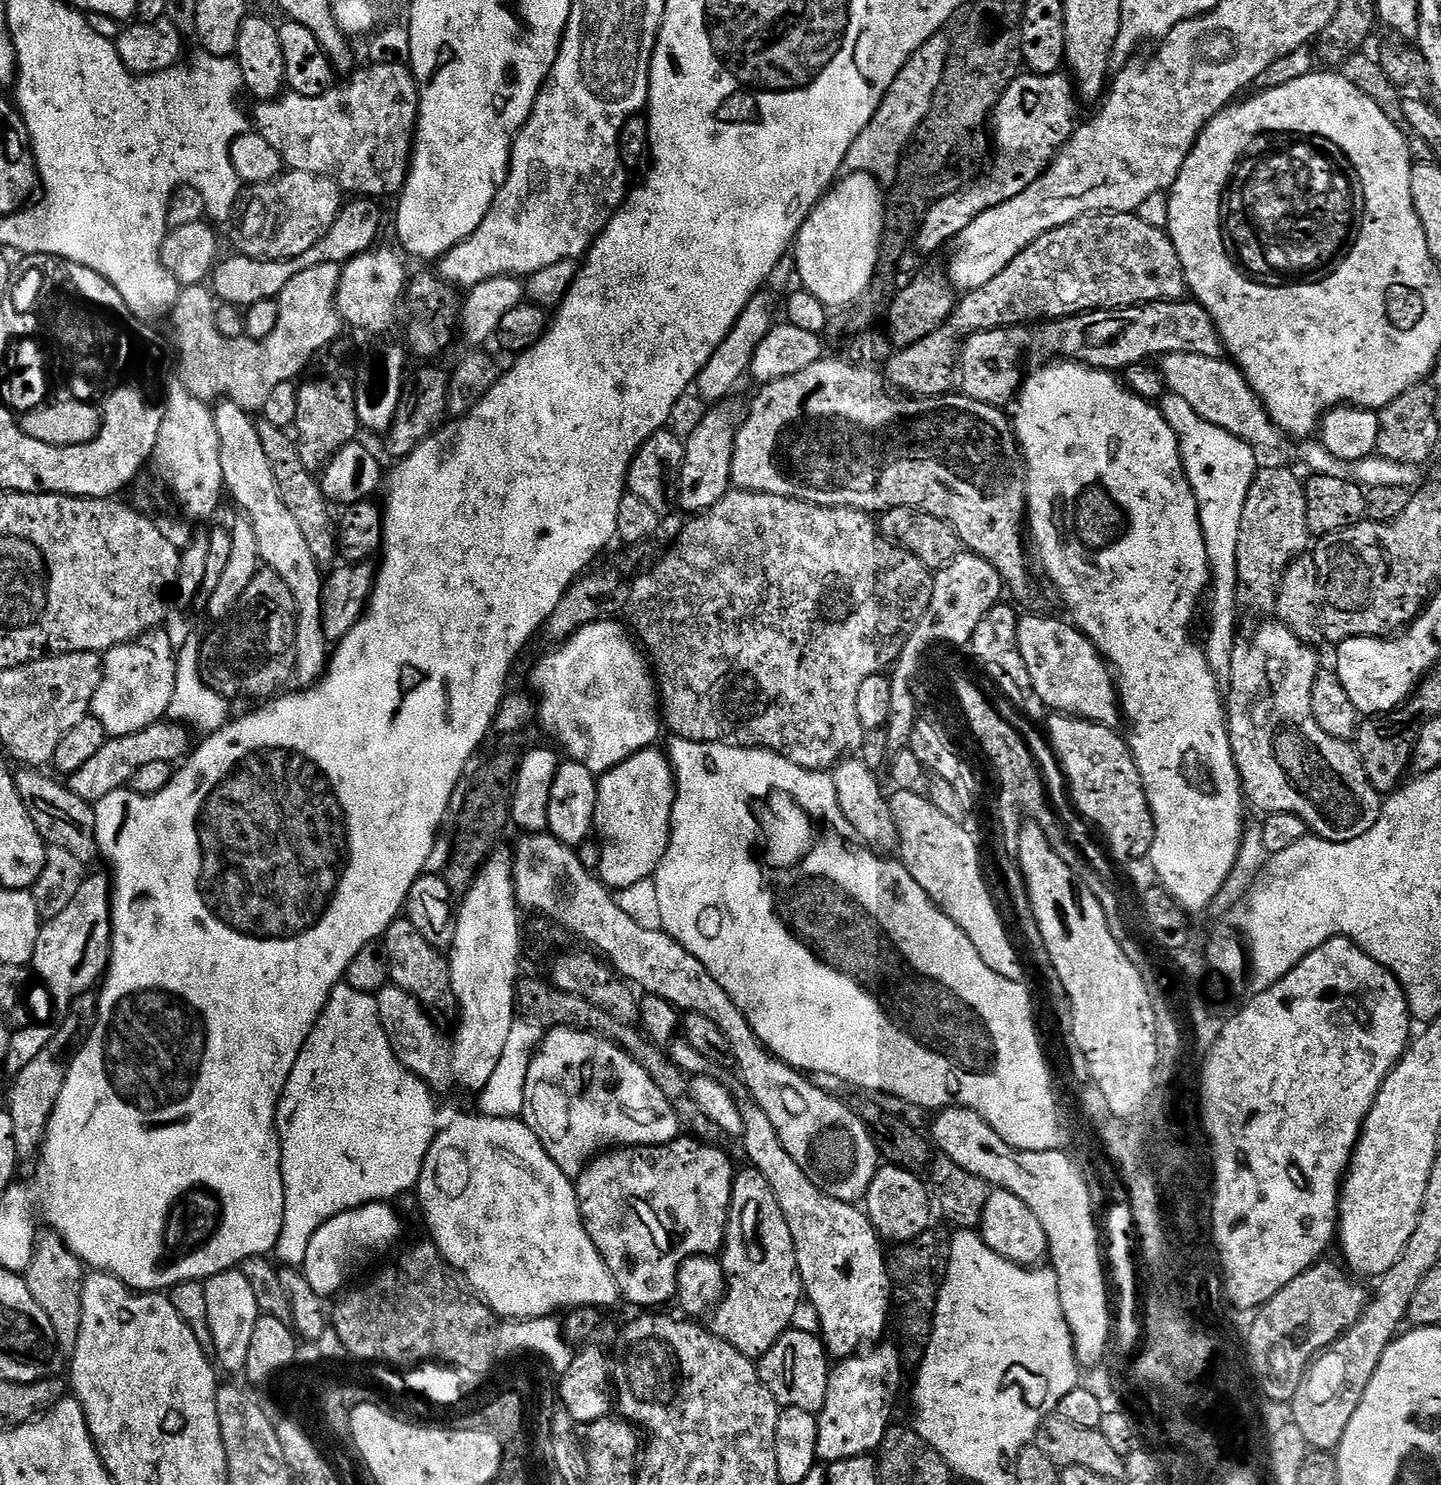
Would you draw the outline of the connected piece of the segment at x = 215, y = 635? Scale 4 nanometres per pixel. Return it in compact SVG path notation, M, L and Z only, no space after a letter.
M261 567L254 574L250 586L246 587L232 615L227 620L217 623L205 637L200 652L200 676L210 689L224 696L229 702L236 702L243 696L275 697L277 693L291 685L288 683L293 683L295 671L296 607L294 606L294 594L290 594L286 582L282 582L282 578L274 574L274 570Z

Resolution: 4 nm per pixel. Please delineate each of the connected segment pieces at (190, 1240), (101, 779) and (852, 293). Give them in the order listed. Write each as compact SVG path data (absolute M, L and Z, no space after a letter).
M196 1180L196 1184L180 1188L180 1192L172 1196L172 1204L168 1204L168 1212L164 1212L164 1224L160 1224L160 1260L156 1260L156 1264L160 1264L160 1268L176 1268L176 1264L208 1252L208 1244L224 1232L224 1220L228 1220L228 1204L224 1204L224 1196L220 1196L216 1184Z
M157 722L134 734L111 737L102 746L102 750L94 754L94 758L89 758L82 767L71 772L66 780L67 788L78 798L95 806L102 798L106 798L106 794L114 794L131 785L135 772L149 762L166 762L175 765L183 761L194 747L191 734L193 735L183 723Z
M847 173L824 193L824 197L812 208L812 213L804 220L800 233L794 241L796 258L795 275L801 280L803 291L810 293L828 310L847 309L870 286L880 253L880 239L884 229L885 189L870 173Z

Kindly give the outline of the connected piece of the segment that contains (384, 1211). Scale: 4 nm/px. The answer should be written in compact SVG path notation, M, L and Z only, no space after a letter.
M388 1202L363 1204L360 1208L351 1208L330 1218L318 1229L314 1238L310 1238L310 1246L306 1246L302 1265L306 1282L310 1282L314 1294L322 1298L335 1297L359 1268L366 1267L375 1256L386 1255L399 1242L404 1224L392 1207Z

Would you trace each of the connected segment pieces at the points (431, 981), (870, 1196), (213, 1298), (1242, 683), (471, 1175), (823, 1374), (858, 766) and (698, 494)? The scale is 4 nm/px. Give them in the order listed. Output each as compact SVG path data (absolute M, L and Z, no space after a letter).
M398 918L382 937L382 947L388 957L388 975L397 988L406 990L425 1006L449 1003L452 996L449 961L441 949L431 945L407 918Z
M884 1166L876 1173L874 1182L870 1182L866 1195L866 1215L876 1227L877 1233L885 1241L903 1242L918 1238L918 1234L929 1231L932 1224L934 1200L927 1183L919 1180L915 1171L899 1166Z
M240 1270L218 1274L203 1281L203 1286L206 1290L206 1314L210 1322L210 1334L214 1334L215 1363L228 1372L243 1373L246 1358L250 1354L250 1337L254 1335L254 1326L262 1315L257 1299L254 1298L253 1287Z
M1273 622L1273 624L1260 624L1252 632L1249 640L1237 639L1232 651L1232 669L1230 678L1226 681L1226 719L1228 721L1228 737L1232 743L1232 753L1236 759L1236 765L1240 771L1240 782L1244 785L1244 794L1249 805L1252 804L1261 814L1285 812L1296 815L1305 823L1308 830L1322 840L1329 840L1337 844L1358 838L1366 834L1370 827L1370 822L1375 820L1380 814L1382 807L1382 793L1374 790L1370 778L1366 778L1366 770L1362 766L1360 756L1356 753L1355 747L1347 740L1330 738L1322 726L1314 718L1314 706L1312 705L1312 695L1314 694L1314 678L1319 674L1322 661L1316 657L1317 649L1310 644L1304 644L1297 636L1291 632L1285 624Z
M460 1116L448 1125L441 1127L436 1134L436 1141L430 1146L426 1154L426 1162L422 1166L418 1193L420 1204L424 1207L424 1220L432 1231L431 1243L436 1245L441 1256L468 1281L468 1287L496 1313L497 1317L507 1318L509 1321L534 1320L544 1317L555 1317L558 1312L575 1310L578 1308L612 1308L621 1303L622 1297L618 1290L618 1282L614 1282L614 1274L610 1274L610 1266L598 1254L590 1234L586 1234L586 1226L580 1217L580 1203L576 1197L575 1183L562 1170L558 1170L556 1163L546 1154L542 1142L532 1129L520 1118L506 1116Z
M789 1330L781 1334L773 1348L759 1357L760 1380L772 1392L777 1404L818 1414L826 1402L830 1357L823 1339L815 1331L796 1331Z
M845 758L831 769L834 790L838 798L838 806L846 818L849 829L854 833L855 839L865 844L877 854L892 854L899 849L900 835L896 819L892 813L892 801L880 789L880 780L875 771L863 764L860 758Z
M712 406L708 413L700 420L700 425L684 440L684 465L680 471L680 495L678 497L679 511L687 514L699 514L710 506L714 506L730 490L732 479L732 446L736 442L738 420L732 417L728 406Z

